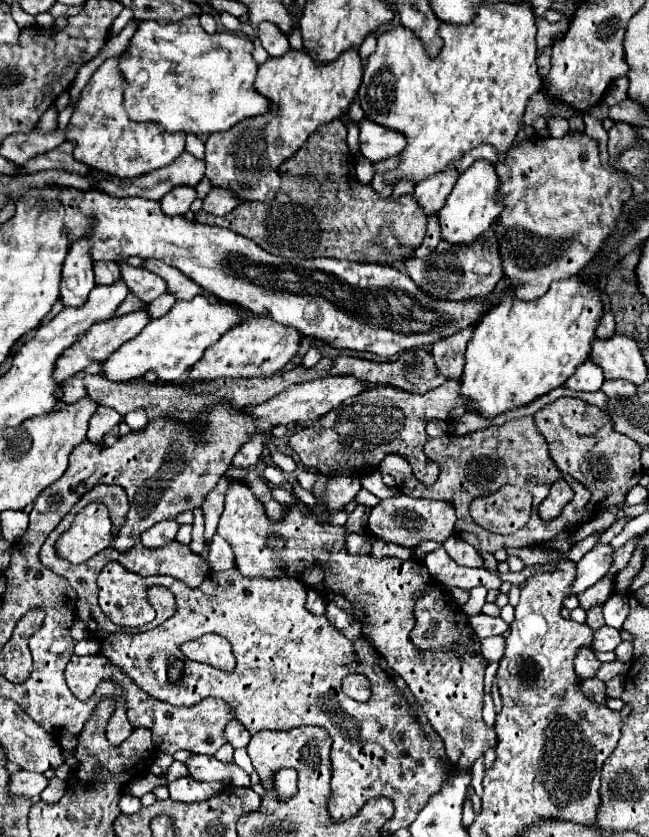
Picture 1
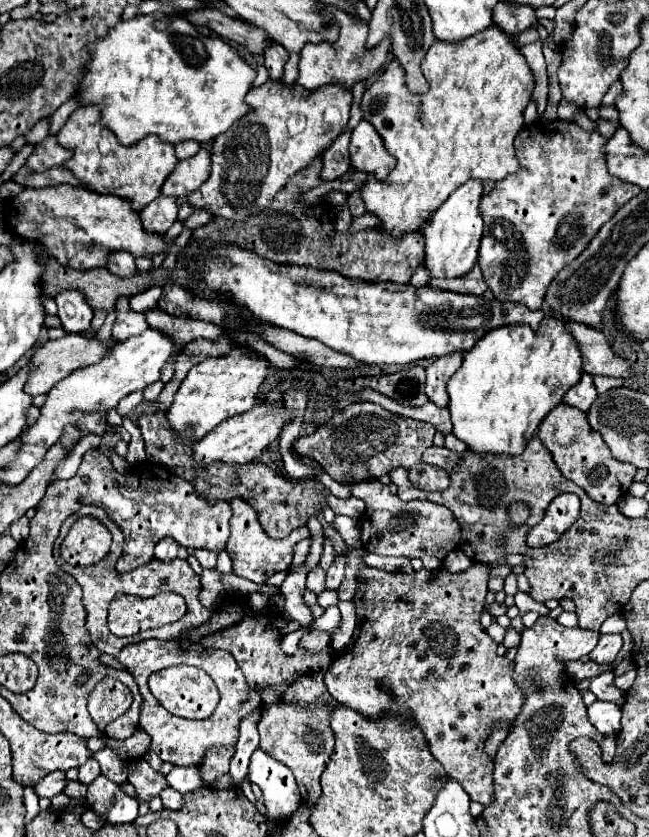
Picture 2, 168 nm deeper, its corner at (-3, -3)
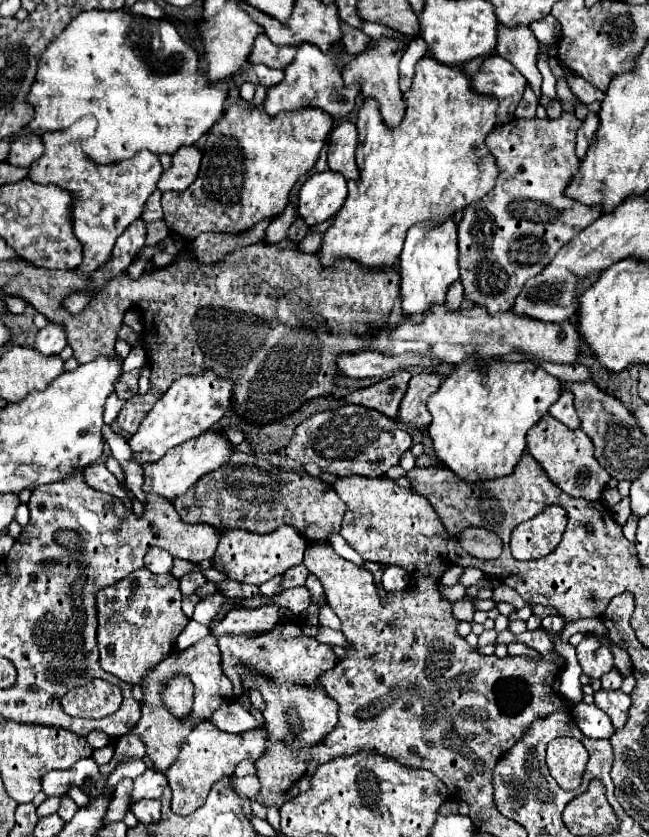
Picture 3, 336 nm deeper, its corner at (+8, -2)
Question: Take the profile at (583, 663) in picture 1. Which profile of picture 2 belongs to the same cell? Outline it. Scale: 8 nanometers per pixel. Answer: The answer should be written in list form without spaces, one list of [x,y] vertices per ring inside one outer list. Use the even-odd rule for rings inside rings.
[[[595,675],[589,679],[589,691],[593,691],[601,701],[613,701],[619,707],[625,703],[623,691],[613,685],[613,675]]]

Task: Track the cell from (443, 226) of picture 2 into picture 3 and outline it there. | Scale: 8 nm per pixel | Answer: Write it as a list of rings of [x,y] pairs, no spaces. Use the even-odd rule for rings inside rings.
[[[446,220],[442,226],[416,224],[408,230],[404,250],[400,256],[400,300],[402,314],[414,322],[422,322],[424,314],[436,306],[444,304],[446,290],[458,280],[458,236],[454,220]]]

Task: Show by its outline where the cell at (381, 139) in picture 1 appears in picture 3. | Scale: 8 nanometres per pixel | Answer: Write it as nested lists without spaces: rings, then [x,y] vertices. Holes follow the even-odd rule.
[[[340,122],[328,134],[328,168],[340,172],[346,180],[358,182],[360,172],[356,166],[356,144],[358,144],[358,130],[352,122]]]

